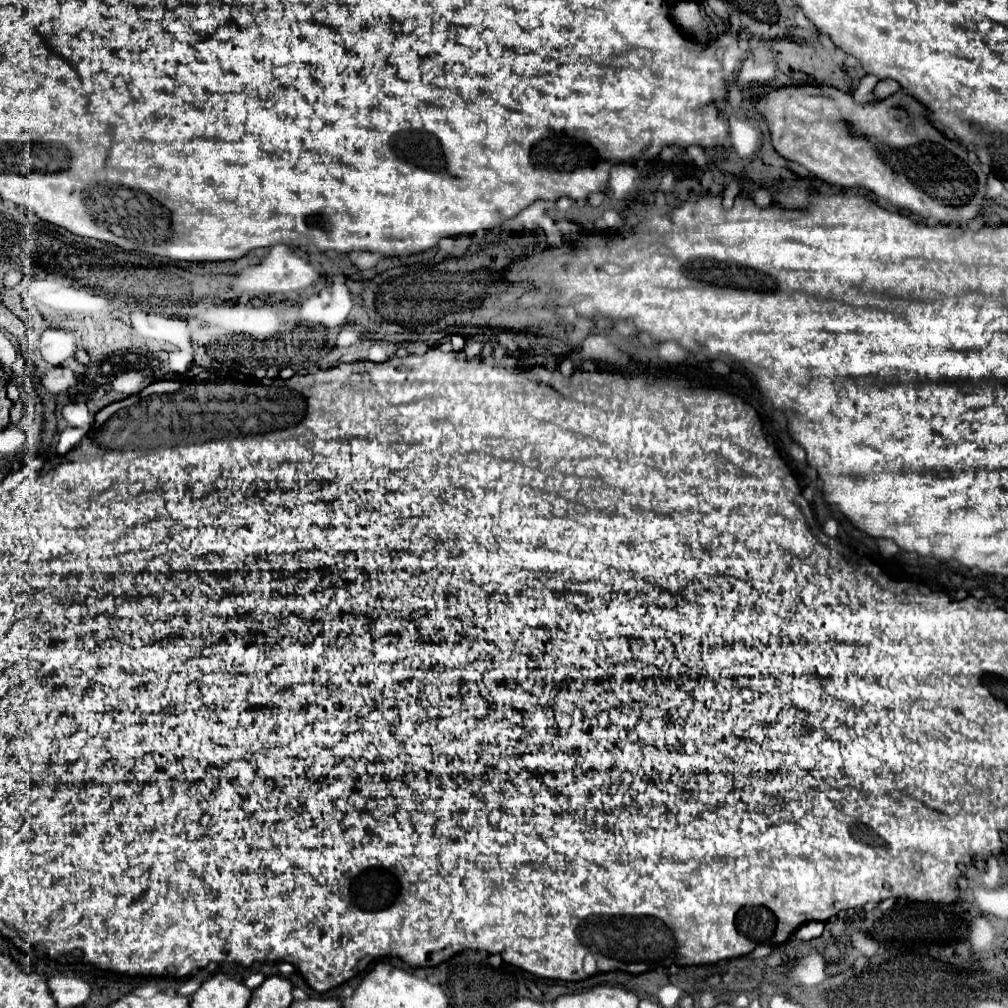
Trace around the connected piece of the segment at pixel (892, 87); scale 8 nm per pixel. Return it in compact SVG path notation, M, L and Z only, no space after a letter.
M883 80L883 82L877 82L873 94L881 100L881 98L887 98L887 96L895 94L899 88L901 88L901 86L899 86L897 82L893 82L893 80Z

